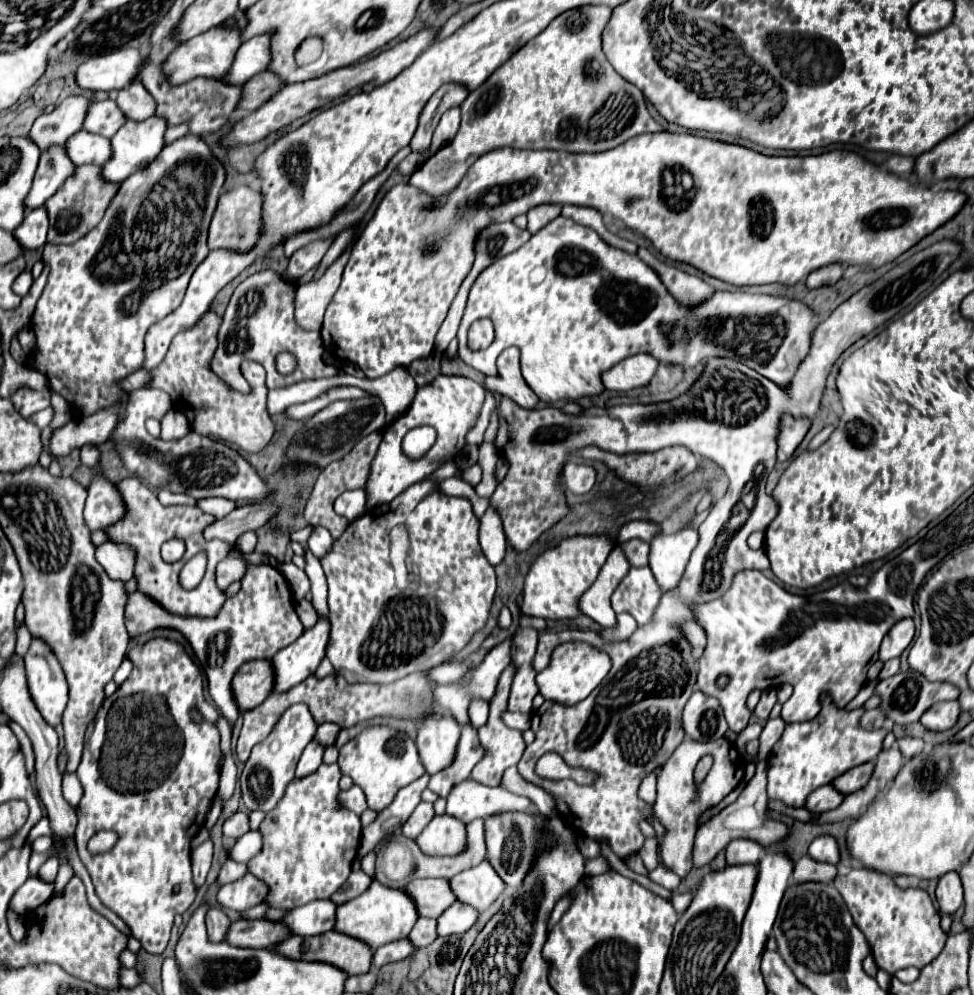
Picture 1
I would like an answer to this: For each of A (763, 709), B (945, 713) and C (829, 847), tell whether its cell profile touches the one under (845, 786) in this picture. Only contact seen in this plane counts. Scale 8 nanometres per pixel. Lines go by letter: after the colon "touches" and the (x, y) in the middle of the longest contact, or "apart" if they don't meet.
A: apart
B: apart
C: apart

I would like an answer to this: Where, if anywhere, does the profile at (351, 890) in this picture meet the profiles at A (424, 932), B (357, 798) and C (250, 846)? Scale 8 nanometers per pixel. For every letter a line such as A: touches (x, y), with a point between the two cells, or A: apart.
A: apart
B: apart
C: apart

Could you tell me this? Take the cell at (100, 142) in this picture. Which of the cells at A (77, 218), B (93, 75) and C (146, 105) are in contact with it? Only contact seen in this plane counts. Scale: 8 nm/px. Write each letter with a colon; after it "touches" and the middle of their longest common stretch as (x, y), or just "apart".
A: touches (89, 164)
B: apart
C: apart

